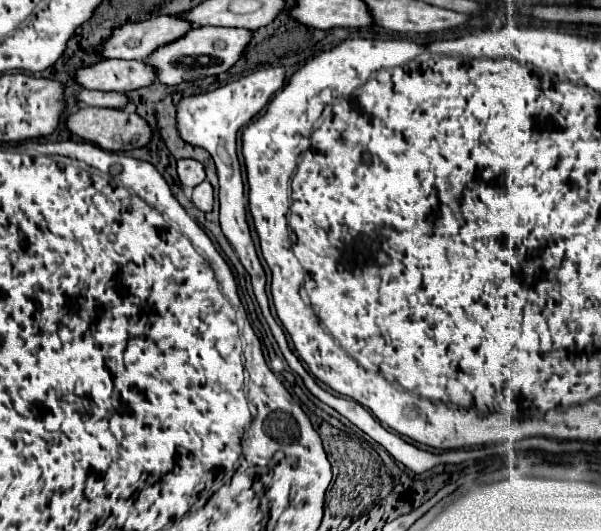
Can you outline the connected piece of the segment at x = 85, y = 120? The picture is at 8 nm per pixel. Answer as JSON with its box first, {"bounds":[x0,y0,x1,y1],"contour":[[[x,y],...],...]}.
{"bounds":[66,107,152,153],"contour":[[[84,107],[78,109],[76,113],[70,113],[66,119],[66,129],[100,149],[114,151],[114,153],[142,147],[152,137],[152,129],[140,115],[128,111],[116,111],[116,109],[98,109],[98,107]]]}

